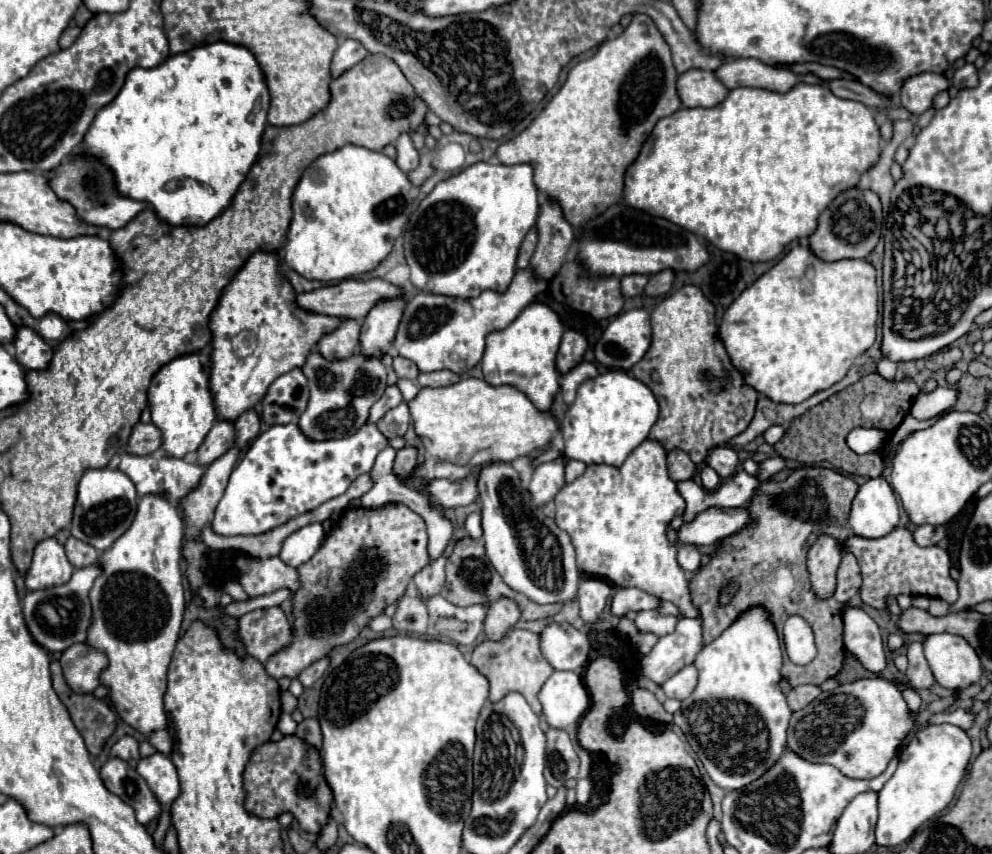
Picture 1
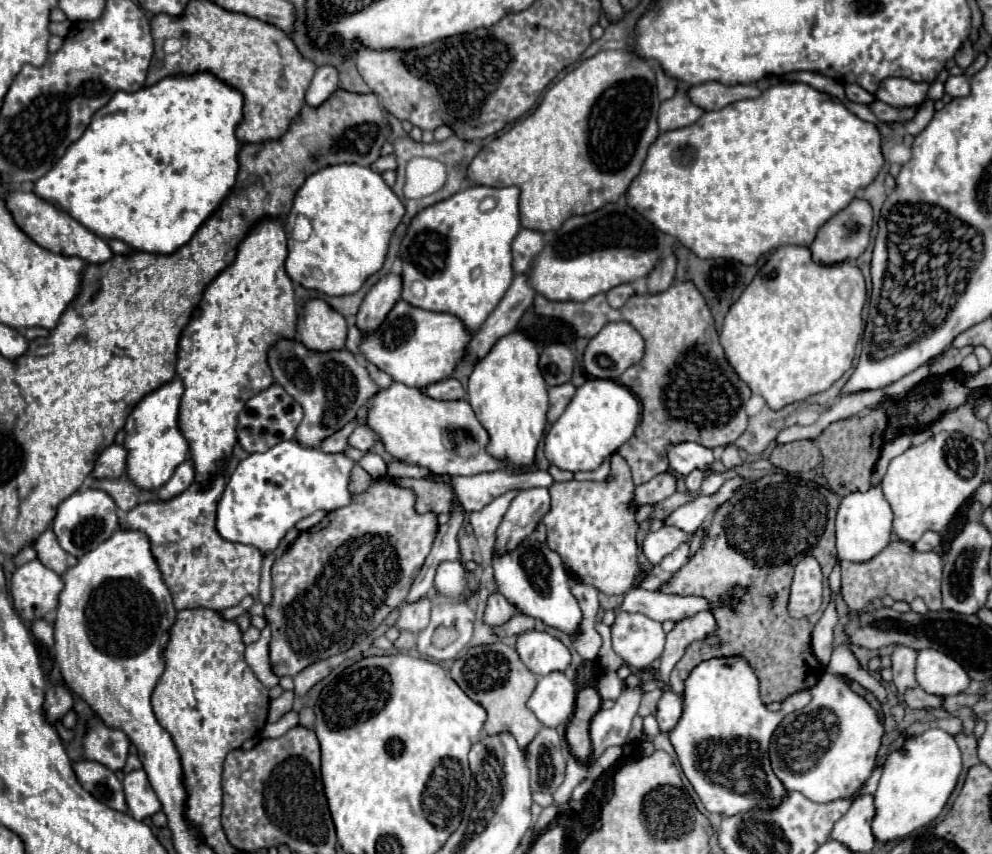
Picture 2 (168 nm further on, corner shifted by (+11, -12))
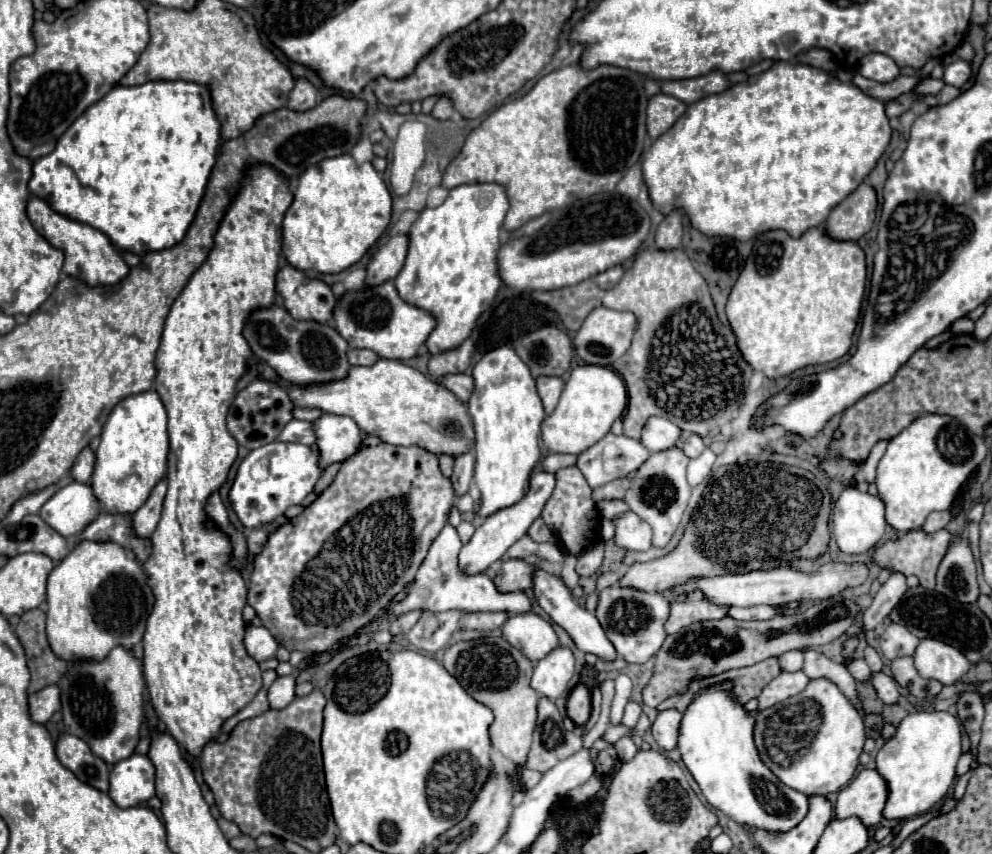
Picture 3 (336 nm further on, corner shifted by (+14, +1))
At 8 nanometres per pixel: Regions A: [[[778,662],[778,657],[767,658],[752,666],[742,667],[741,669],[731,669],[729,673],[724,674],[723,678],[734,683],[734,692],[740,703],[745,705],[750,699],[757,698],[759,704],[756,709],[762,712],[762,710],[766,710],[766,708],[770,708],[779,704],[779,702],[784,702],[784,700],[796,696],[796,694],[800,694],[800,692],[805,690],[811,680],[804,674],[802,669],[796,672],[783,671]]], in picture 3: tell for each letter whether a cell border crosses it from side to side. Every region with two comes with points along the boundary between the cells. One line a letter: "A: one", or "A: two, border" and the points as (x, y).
A: two, border (782, 671), (761, 690), (757, 697)

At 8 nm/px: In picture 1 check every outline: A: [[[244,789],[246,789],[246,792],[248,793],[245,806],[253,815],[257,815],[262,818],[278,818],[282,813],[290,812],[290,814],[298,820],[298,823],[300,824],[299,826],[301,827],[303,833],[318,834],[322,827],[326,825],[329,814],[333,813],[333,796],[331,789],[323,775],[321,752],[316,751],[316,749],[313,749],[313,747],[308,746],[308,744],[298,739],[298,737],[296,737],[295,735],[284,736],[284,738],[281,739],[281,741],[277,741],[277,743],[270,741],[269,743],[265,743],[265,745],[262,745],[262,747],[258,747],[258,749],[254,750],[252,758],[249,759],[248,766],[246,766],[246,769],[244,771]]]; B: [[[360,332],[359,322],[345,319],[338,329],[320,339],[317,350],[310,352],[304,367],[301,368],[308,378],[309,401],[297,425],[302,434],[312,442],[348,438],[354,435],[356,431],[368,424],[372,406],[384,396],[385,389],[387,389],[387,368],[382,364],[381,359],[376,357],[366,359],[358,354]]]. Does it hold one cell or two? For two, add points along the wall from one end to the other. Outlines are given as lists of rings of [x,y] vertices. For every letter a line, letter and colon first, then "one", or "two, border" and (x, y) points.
A: one
B: two, border (316, 350), (327, 359), (343, 359), (357, 353)

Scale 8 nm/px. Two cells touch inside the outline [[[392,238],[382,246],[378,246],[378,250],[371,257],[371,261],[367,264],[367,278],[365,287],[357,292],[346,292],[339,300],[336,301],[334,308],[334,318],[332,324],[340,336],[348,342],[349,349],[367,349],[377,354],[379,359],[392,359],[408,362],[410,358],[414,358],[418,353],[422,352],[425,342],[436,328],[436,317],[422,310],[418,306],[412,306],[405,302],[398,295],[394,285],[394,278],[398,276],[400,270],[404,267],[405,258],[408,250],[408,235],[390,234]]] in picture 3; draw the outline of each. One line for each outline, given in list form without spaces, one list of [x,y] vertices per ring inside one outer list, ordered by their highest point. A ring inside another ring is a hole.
[[[390,234],[392,238],[371,257],[367,264],[365,287],[380,286],[383,282],[393,281],[404,267],[408,250],[408,235]]]
[[[386,281],[380,286],[344,293],[336,301],[332,324],[348,342],[349,349],[372,350],[379,359],[408,362],[424,350],[425,342],[436,328],[437,321],[431,312],[405,302],[398,295],[394,282]]]

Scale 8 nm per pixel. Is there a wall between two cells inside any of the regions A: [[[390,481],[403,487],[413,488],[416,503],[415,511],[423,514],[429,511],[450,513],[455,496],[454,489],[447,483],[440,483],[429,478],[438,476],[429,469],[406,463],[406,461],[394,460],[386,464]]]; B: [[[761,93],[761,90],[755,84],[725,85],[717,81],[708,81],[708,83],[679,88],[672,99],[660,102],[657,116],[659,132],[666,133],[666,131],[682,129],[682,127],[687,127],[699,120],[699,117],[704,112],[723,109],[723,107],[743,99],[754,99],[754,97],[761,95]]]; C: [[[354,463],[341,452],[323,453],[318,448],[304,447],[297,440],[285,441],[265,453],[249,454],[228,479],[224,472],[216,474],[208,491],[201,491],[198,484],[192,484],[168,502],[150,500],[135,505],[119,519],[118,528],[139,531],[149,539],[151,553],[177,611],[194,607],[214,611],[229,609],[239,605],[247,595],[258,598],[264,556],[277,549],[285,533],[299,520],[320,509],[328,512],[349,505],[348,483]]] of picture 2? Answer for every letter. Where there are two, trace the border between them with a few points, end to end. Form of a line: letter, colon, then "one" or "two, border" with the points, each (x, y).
A: two, border (390, 478), (425, 477), (428, 479)
B: two, border (685, 88), (686, 96), (704, 111)
C: two, border (227, 479), (222, 495), (216, 504), (215, 528), (227, 540), (252, 544), (264, 555)

